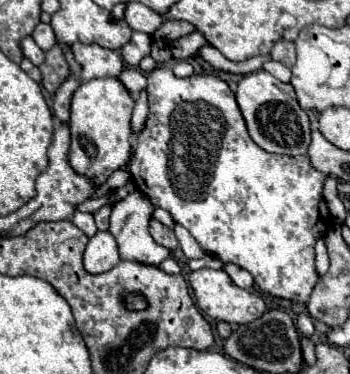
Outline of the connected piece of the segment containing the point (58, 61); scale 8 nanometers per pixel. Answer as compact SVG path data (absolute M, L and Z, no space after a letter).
M56 44L50 52L46 52L46 60L40 66L40 72L42 72L42 84L50 94L56 94L60 84L68 80L70 68L68 68L68 62L64 58L60 44Z

